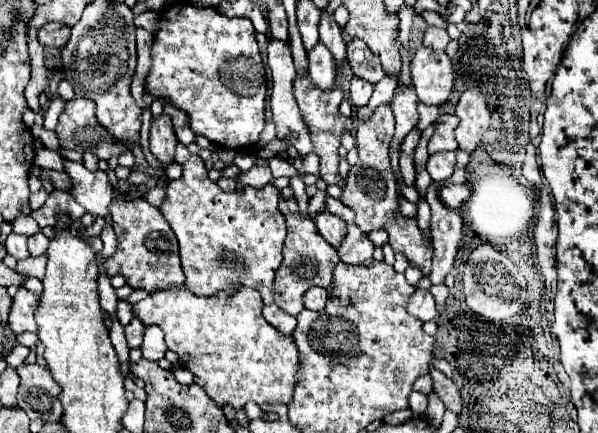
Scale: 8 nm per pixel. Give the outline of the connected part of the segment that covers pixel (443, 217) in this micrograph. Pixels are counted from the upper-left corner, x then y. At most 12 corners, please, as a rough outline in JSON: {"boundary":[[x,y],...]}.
{"boundary":[[431,204],[433,268],[429,280],[441,284],[451,272],[463,220],[457,212]]}

